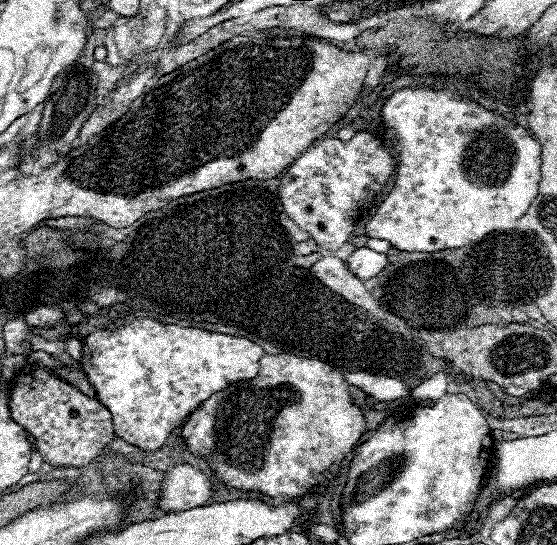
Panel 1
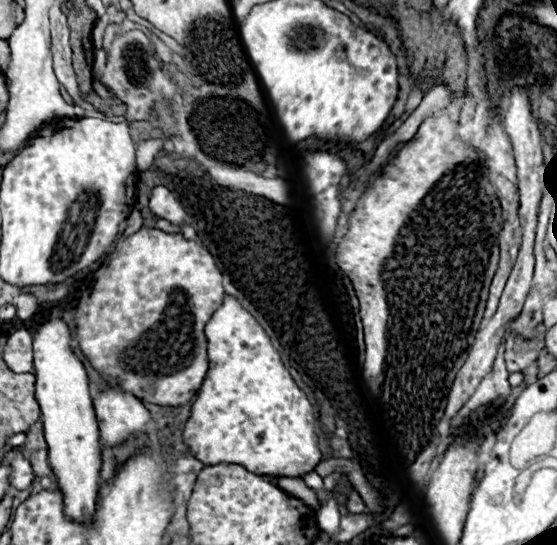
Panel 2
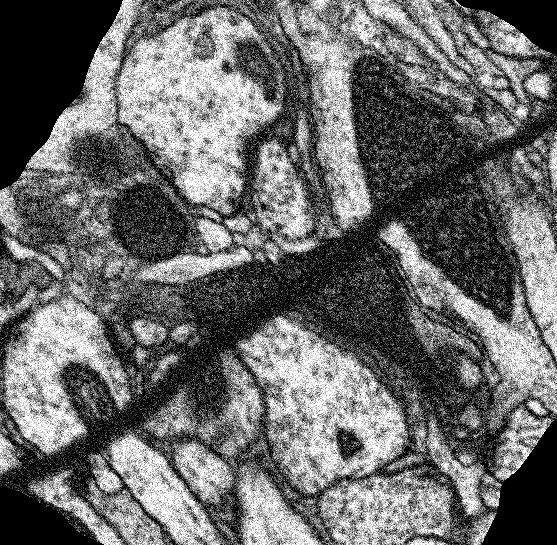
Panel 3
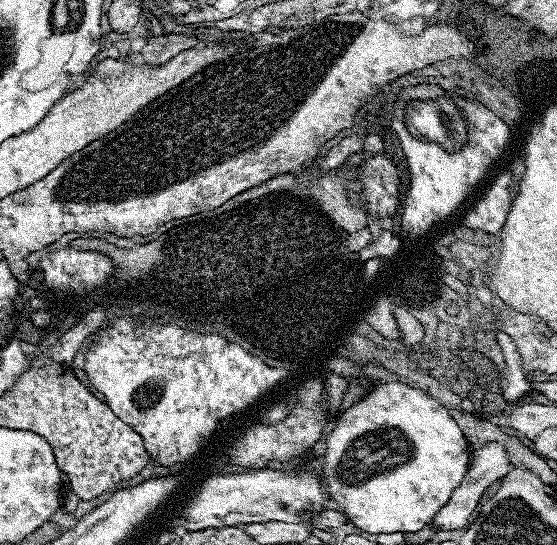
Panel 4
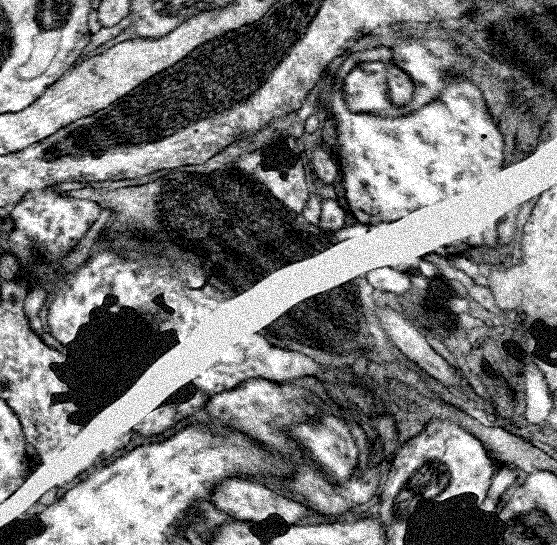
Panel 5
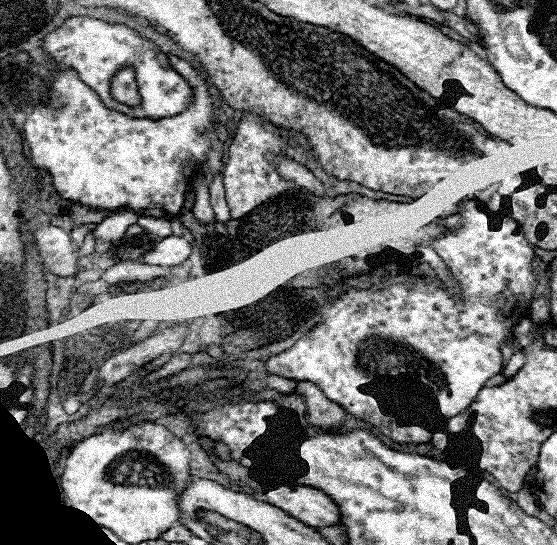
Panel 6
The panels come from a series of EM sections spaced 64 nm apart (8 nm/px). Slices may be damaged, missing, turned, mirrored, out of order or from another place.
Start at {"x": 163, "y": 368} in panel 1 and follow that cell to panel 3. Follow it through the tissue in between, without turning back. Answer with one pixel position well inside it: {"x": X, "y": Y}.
{"x": 328, "y": 411}

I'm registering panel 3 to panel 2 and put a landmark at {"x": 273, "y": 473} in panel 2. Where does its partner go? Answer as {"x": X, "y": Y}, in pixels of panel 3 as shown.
{"x": 375, "y": 469}

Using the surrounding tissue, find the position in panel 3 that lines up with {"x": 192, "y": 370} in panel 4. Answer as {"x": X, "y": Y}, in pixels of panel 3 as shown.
{"x": 317, "y": 369}

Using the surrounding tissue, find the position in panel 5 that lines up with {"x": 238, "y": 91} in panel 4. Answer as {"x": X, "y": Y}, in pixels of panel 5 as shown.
{"x": 224, "y": 62}

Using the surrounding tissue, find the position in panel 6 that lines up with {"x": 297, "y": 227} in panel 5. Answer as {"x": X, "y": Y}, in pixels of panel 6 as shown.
{"x": 238, "y": 231}

